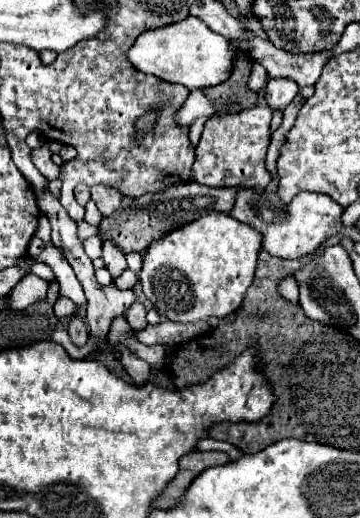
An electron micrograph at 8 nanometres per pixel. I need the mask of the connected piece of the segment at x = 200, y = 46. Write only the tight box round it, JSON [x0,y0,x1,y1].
[128,16,232,90]

